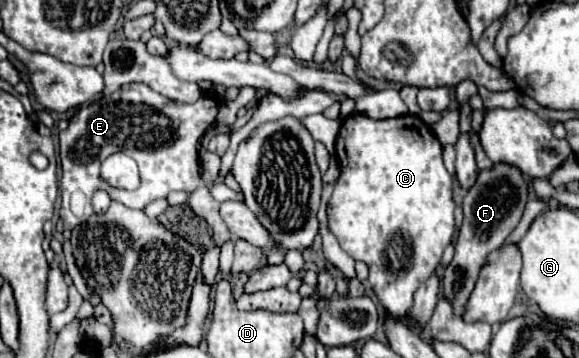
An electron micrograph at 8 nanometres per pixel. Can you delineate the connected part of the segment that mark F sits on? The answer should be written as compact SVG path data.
M493 164L491 170L481 170L475 186L469 188L463 200L465 218L461 224L459 240L455 244L455 256L451 264L445 268L441 280L441 294L451 302L455 316L465 314L467 300L475 288L485 256L497 246L501 246L507 240L507 236L515 230L527 200L529 200L529 182L515 166L509 164Z

